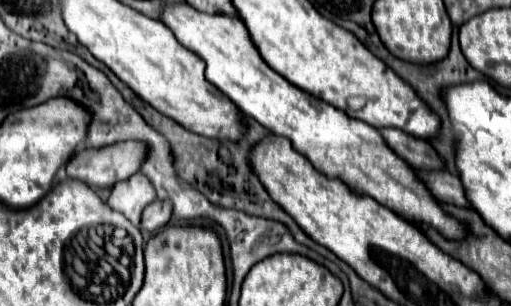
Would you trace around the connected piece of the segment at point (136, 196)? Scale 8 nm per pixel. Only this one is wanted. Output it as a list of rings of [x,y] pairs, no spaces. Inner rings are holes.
[[[137,172],[131,178],[121,180],[113,186],[107,204],[113,210],[119,210],[121,214],[125,214],[135,226],[139,226],[143,208],[147,204],[151,204],[155,198],[157,198],[157,194],[155,194],[151,180],[145,174]]]

